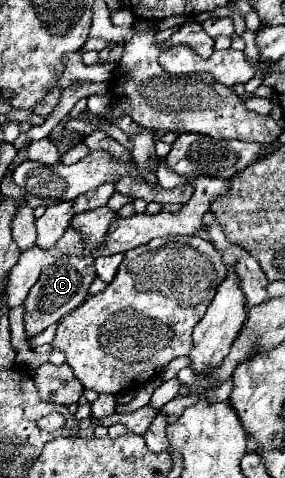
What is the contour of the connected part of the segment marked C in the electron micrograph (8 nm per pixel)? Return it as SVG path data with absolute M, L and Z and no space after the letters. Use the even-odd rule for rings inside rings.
M65 255L61 259L61 263L55 263L55 265L49 265L43 269L39 281L31 287L31 291L23 303L27 341L31 341L35 335L43 333L49 325L63 319L67 313L71 313L75 307L79 307L87 299L87 289L89 289L91 281L95 279L93 261L95 261L93 255L87 255L87 257Z

